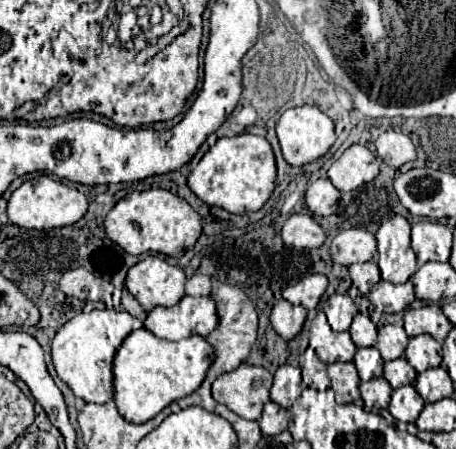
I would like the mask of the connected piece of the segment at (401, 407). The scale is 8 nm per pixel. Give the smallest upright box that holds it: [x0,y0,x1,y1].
[389,384,425,422]

